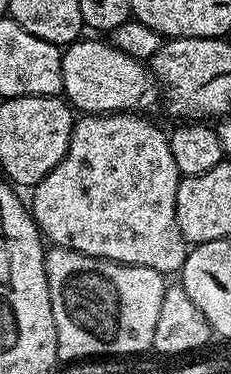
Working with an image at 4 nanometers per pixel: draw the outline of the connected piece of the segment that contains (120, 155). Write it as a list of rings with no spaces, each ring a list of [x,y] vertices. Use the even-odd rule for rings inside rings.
[[[134,112],[79,117],[72,128],[64,160],[33,187],[34,199],[29,199],[28,209],[47,243],[129,266],[152,268],[164,276],[177,275],[188,253],[188,243],[176,220],[180,175],[176,160],[172,160],[167,131],[153,126],[146,118],[149,117]]]

